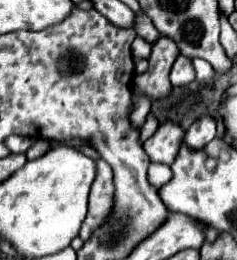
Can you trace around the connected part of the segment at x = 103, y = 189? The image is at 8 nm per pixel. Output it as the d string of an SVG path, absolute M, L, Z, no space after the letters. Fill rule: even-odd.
M98 160L96 162L96 168L98 168L98 174L96 174L96 180L92 184L92 190L90 190L90 204L88 204L88 216L82 224L82 230L80 230L80 238L86 242L92 232L104 224L104 220L110 216L112 212L112 204L114 204L114 184L112 184L112 168L104 162L104 160Z

